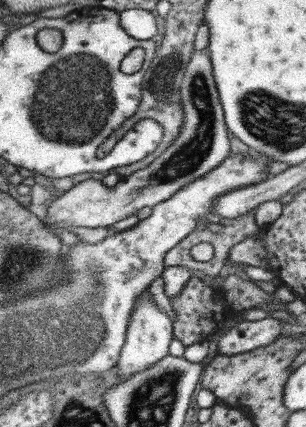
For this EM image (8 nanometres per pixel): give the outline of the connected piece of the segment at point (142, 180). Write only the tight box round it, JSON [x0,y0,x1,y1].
[47,49,232,230]

